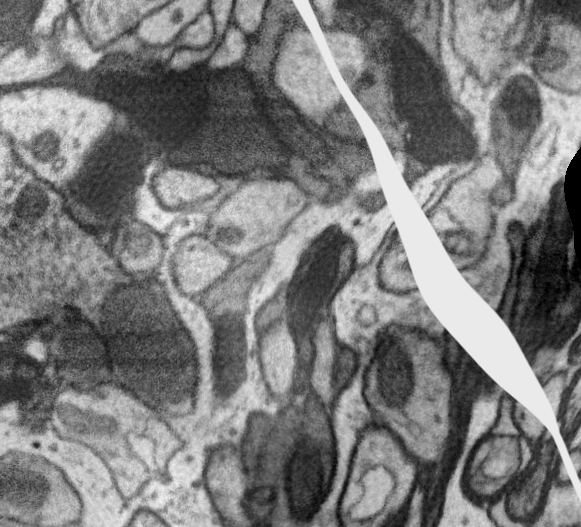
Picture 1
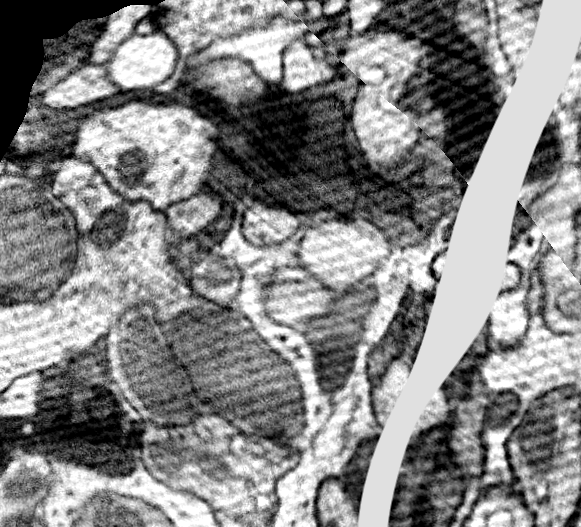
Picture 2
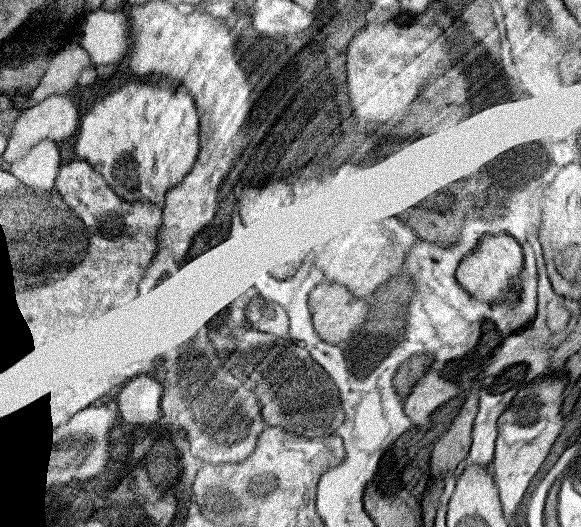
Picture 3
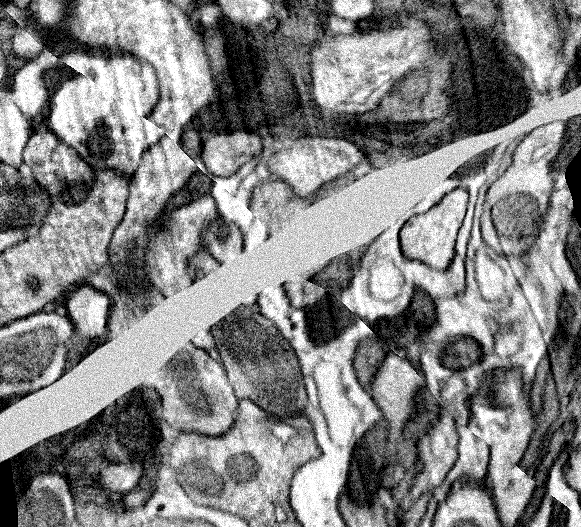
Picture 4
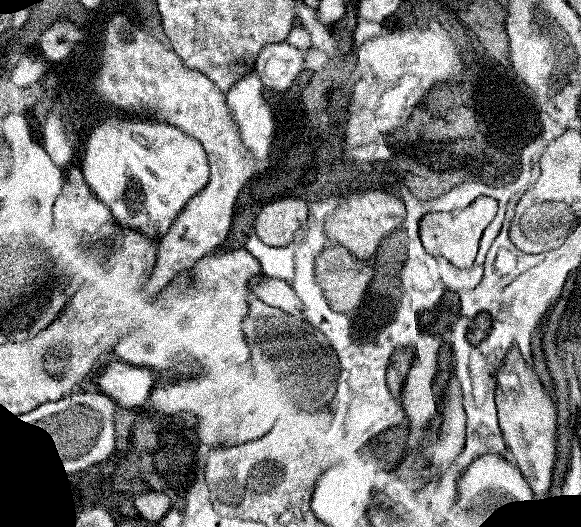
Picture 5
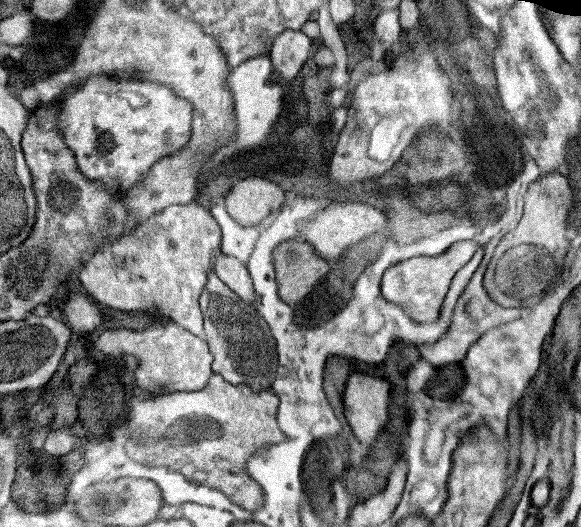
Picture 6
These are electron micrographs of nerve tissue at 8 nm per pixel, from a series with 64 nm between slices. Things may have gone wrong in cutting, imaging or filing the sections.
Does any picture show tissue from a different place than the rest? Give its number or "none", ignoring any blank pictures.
none

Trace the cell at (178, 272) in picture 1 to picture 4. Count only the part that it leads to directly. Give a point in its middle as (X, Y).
(274, 214)

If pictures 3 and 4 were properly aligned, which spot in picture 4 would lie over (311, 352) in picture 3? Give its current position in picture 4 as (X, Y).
(264, 317)

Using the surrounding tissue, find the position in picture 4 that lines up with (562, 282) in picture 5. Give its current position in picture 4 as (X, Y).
(570, 315)

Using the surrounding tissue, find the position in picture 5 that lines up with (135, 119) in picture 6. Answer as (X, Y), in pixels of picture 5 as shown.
(158, 164)

